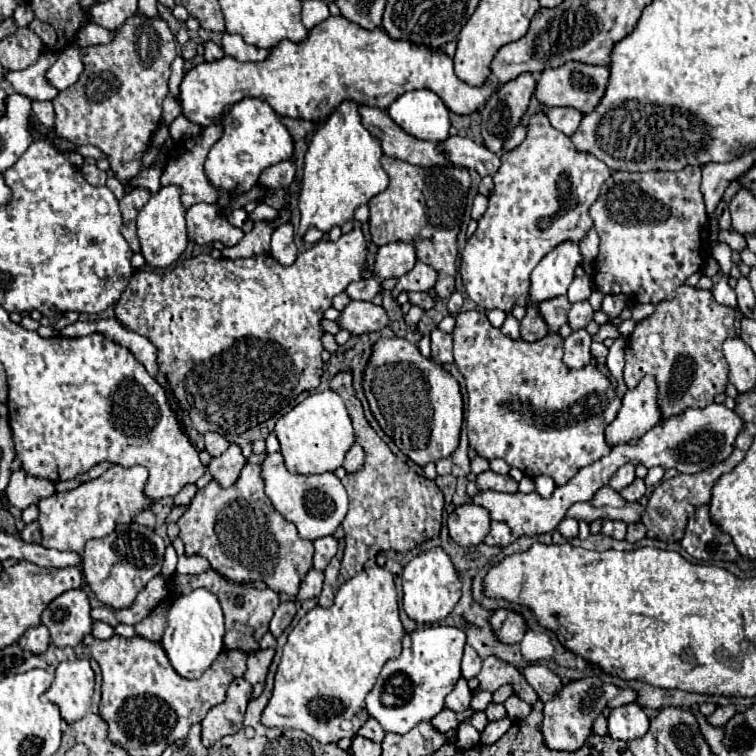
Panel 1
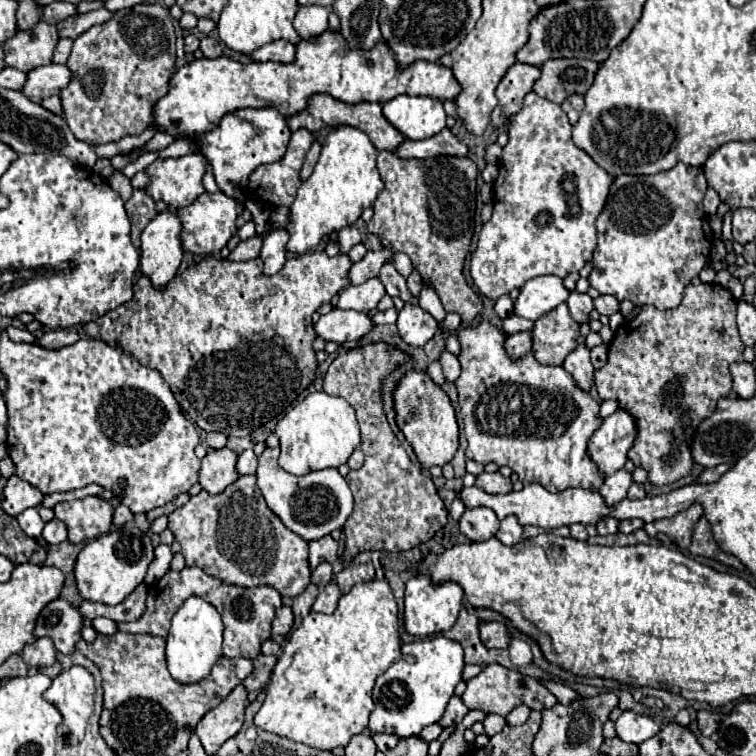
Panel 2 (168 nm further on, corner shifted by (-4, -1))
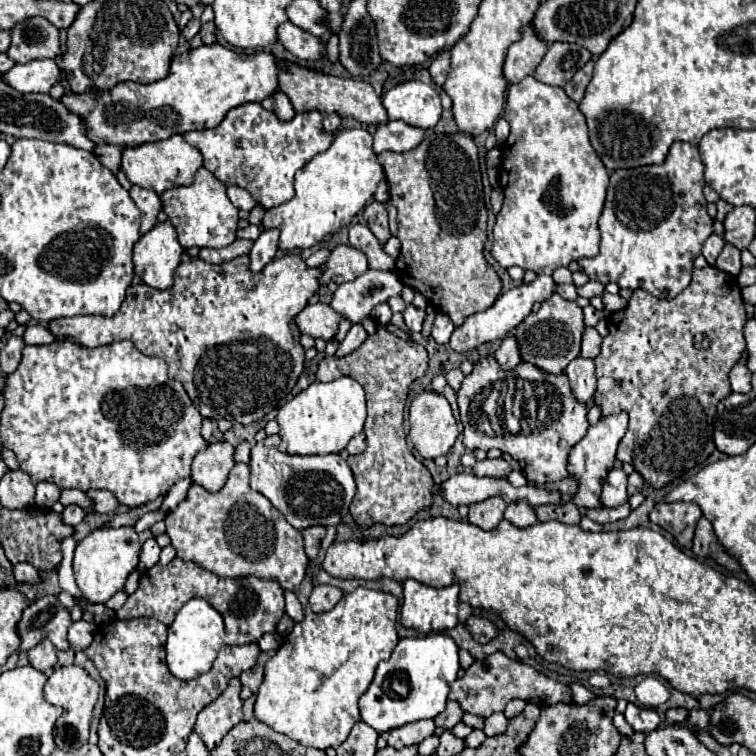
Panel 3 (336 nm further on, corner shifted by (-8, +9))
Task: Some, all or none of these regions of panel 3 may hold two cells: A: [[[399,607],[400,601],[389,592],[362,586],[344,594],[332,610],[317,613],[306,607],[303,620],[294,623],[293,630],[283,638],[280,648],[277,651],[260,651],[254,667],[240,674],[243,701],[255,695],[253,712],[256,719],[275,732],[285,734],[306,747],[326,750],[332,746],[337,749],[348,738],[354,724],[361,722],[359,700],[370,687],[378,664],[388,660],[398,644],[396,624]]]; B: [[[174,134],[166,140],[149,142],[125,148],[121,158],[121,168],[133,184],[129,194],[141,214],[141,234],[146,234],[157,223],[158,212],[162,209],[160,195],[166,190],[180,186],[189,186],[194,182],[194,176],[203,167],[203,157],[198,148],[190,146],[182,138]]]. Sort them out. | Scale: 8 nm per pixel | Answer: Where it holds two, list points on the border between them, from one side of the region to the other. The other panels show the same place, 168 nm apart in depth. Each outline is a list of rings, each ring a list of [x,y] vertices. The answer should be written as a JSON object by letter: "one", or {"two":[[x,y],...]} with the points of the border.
{"A":{"two":[[276,651],[265,662],[263,679],[256,695]]},"B":{"two":[[133,185],[153,189],[159,195]]}}

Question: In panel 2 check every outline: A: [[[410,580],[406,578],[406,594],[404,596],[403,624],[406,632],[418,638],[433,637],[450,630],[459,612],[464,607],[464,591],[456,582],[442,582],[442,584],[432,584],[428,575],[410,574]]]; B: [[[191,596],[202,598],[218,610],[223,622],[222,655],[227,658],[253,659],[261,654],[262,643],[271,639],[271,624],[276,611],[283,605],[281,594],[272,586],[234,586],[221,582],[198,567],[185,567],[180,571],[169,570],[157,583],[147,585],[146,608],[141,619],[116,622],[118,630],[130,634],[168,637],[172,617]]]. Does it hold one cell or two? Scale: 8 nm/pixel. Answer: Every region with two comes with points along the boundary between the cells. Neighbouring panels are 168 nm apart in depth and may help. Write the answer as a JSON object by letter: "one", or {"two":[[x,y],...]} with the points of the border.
{"A":"one","B":"one"}

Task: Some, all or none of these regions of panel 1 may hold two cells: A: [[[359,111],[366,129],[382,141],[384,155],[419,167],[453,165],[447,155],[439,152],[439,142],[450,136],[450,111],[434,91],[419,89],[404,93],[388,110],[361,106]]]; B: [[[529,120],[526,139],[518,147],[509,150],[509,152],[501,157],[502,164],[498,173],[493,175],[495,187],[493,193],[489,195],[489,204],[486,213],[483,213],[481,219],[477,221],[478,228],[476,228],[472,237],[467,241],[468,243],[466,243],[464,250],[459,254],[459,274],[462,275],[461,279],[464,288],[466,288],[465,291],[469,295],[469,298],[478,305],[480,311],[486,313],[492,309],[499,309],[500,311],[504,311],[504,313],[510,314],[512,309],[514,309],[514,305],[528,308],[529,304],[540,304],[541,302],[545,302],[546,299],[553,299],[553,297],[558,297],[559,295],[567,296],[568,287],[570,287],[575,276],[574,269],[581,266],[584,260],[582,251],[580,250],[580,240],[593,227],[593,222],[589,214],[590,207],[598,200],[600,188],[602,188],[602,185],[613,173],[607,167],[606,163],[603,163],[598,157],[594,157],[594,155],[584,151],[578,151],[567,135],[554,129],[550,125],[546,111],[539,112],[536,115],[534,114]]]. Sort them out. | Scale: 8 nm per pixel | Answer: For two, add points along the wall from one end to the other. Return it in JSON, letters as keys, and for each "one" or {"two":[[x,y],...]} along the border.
{"A":{"two":[[387,110],[387,114],[409,134],[420,139],[438,142]]},"B":{"two":[[578,243],[570,239],[558,242],[535,265],[529,276],[530,303]]}}

